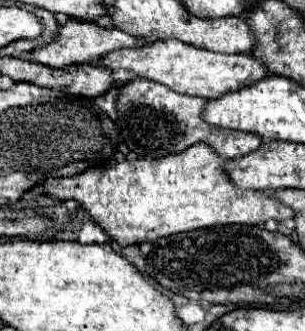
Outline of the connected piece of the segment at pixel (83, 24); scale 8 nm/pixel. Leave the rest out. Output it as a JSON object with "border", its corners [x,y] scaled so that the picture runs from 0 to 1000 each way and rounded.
{"border":[[[243,57],[243,63],[223,63],[203,76],[190,112],[157,142],[105,154],[98,178],[118,178],[125,190],[157,190],[164,202],[216,202],[236,190],[321,190],[341,166],[354,166],[367,154],[387,154],[407,142],[420,142],[420,148],[466,142],[472,130],[479,130],[472,118],[407,100],[393,88],[341,88],[341,82],[321,82],[315,69]]]}

